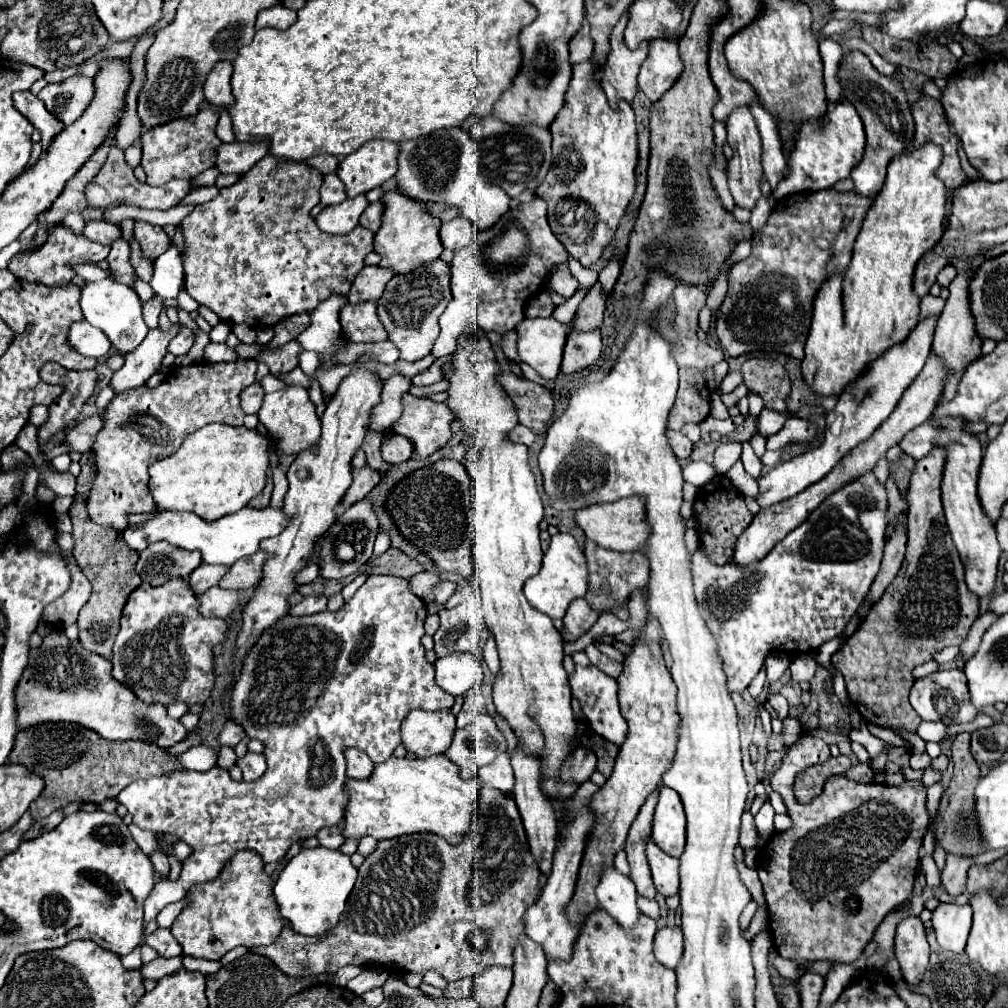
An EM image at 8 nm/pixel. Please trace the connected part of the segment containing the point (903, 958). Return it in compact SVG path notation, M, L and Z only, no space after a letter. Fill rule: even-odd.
M918 916L902 918L896 926L896 958L908 984L920 984L928 966L928 954L930 948L922 920Z

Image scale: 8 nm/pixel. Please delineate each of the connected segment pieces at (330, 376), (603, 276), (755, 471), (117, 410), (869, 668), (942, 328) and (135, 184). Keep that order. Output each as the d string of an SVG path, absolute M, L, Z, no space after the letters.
M338 366L338 368L332 368L332 370L322 370L322 368L318 368L316 380L320 382L322 392L334 394L334 392L336 392L336 386L342 382L342 378L344 378L350 370L352 370L352 366Z
M618 258L612 260L601 272L598 281L602 284L605 294L610 294L620 275L621 266Z
M748 440L742 442L742 464L744 464L744 468L746 468L746 472L748 472L750 476L754 476L754 478L760 476L762 462L760 462L760 458L754 454L754 450L750 448Z
M238 360L232 364L200 362L178 367L154 390L134 388L118 394L118 398L108 404L104 412L104 428L92 446L98 474L88 498L88 516L102 526L124 530L128 526L128 514L156 512L154 498L148 490L148 466L176 452L188 434L210 422L242 426L244 412L238 394L254 382L254 360Z
M934 448L928 456L924 456L922 460L916 460L916 466L912 470L910 484L908 484L908 494L906 494L906 500L910 504L908 548L906 548L906 558L902 562L902 568L898 576L892 580L892 584L886 588L884 596L870 608L870 612L866 614L858 630L832 656L832 668L838 668L838 672L842 674L848 696L856 704L856 708L862 712L862 718L882 728L888 728L896 734L900 730L916 734L922 722L922 718L914 712L914 708L908 702L908 692L914 684L912 670L918 664L932 660L934 654L946 646L960 646L966 640L972 622L978 618L978 598L966 588L964 568L952 544L946 518L944 518L942 496L940 496L944 466L946 466L946 448Z
M960 274L952 280L950 284L950 298L938 318L938 324L936 324L936 332L934 332L934 344L932 344L932 350L942 356L946 360L946 364L952 368L952 374L948 376L946 384L944 384L944 396L942 396L942 402L944 400L950 400L954 396L954 390L958 386L958 380L964 372L964 368L968 366L968 362L976 360L980 356L980 340L976 336L976 330L974 330L974 320L972 320L972 314L970 314L970 308L968 308L968 282L970 282L970 276L966 274Z
M112 146L106 158L106 164L98 170L94 180L86 186L86 200L90 208L108 210L114 206L136 206L136 208L156 208L156 210L168 210L176 206L186 194L190 192L188 180L170 180L164 186L150 186L146 182L140 182L134 176L134 170L124 160L124 150Z

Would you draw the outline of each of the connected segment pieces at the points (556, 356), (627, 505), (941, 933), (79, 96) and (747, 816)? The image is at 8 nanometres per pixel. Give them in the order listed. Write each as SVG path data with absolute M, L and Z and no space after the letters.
M526 318L516 326L518 354L544 380L554 382L566 342L564 324L554 318Z
M636 496L622 498L610 504L594 504L590 508L582 508L574 512L574 520L584 530L588 540L596 542L606 550L616 550L616 552L636 552L640 546L644 546L650 534L650 528L646 524L646 514L644 514L644 502Z
M940 904L932 912L932 926L938 944L948 952L964 952L972 926L972 908L958 904Z
M72 76L60 84L46 84L38 98L46 104L48 112L58 116L66 126L72 124L92 100L92 78L86 76Z
M744 812L742 828L740 828L740 846L748 850L748 848L756 848L756 844L758 844L758 830L754 826L754 816L750 812Z

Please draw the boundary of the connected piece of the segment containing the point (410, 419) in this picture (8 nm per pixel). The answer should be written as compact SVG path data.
M410 394L404 396L404 414L394 422L392 432L410 438L414 452L420 458L426 458L448 442L452 420L454 414L446 404L436 404L428 398Z

